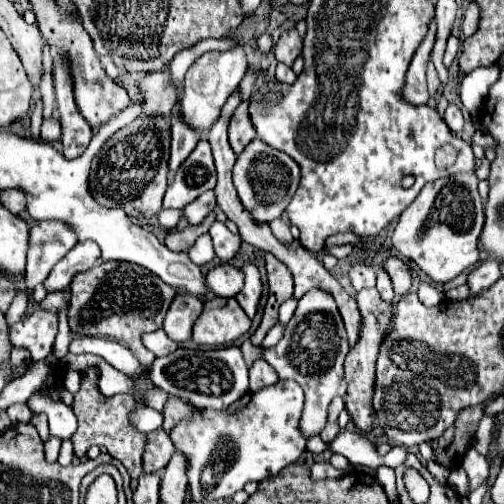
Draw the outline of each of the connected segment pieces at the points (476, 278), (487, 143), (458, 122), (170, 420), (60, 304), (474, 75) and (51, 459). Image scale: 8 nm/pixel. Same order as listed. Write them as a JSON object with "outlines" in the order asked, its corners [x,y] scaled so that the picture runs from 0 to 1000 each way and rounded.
{"outlines":[[[[962,514],[962,518],[954,518],[954,526],[931,546],[931,558],[927,558],[931,569],[935,569],[935,585],[950,581],[954,573],[966,573],[990,550],[994,550],[994,538],[990,538],[986,514]]],[[[942,260],[942,268],[938,268],[938,276],[935,276],[935,288],[954,288],[958,296],[982,296],[982,276],[966,264],[966,260]]],[[[891,208],[879,236],[883,236],[883,244],[891,248],[895,260],[911,264],[919,256],[919,228],[915,228],[915,216],[907,208]]],[[[339,788],[339,792],[331,796],[331,808],[323,812],[323,827],[327,827],[323,851],[327,851],[331,859],[339,859],[339,851],[343,851],[351,839],[359,839],[363,831],[379,831],[379,827],[383,827],[383,808],[371,804],[371,800],[363,800],[359,792]]],[[[97,581],[89,593],[85,593],[85,601],[81,601],[81,609],[85,613],[113,613],[113,617],[121,617],[125,609],[133,609],[133,581]]],[[[966,133],[966,137],[942,137],[935,141],[931,149],[919,153],[915,161],[915,200],[919,200],[919,212],[942,228],[954,220],[962,196],[966,196],[966,185],[970,185],[970,173],[978,169],[978,161],[986,161],[990,153],[990,133]]],[[[101,867],[101,871],[89,879],[89,915],[93,915],[93,919],[109,919],[109,915],[113,915],[117,887],[121,887],[121,875],[117,875],[113,867]]]]}

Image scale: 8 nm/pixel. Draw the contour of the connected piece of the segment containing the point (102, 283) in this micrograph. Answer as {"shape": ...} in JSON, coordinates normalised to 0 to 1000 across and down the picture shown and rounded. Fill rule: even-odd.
{"shape":[[[208,522],[157,542],[141,558],[141,597],[137,597],[137,649],[153,669],[220,669],[248,681],[272,708],[280,728],[296,732],[308,704],[296,700],[280,677],[284,661],[312,657],[323,649],[323,629],[347,589],[347,573],[327,565],[296,534],[264,522]]]}

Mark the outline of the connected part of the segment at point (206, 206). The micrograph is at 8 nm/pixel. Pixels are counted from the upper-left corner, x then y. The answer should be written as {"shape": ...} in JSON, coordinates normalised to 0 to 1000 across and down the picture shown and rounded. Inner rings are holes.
{"shape":[[[423,379],[403,383],[399,391],[391,391],[387,399],[379,399],[375,407],[367,407],[363,431],[375,438],[375,446],[395,446],[395,442],[415,427],[415,419],[419,419],[427,407],[431,407],[427,383],[423,383]]]}

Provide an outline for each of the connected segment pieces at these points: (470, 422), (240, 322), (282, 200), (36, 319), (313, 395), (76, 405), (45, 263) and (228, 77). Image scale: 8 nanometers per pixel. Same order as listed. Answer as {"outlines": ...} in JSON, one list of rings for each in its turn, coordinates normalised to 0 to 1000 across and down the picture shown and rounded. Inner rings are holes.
{"outlines":[[[[974,784],[966,796],[938,804],[938,808],[923,808],[907,819],[903,839],[867,871],[867,887],[859,891],[867,923],[875,923],[891,935],[915,927],[915,915],[919,915],[927,891],[938,887],[946,843],[962,823],[962,808],[978,792],[986,792],[986,784]]],[[[423,589],[407,601],[403,621],[383,645],[383,677],[391,685],[442,688],[486,665],[494,649],[498,633],[466,593]]],[[[502,276],[482,304],[470,308],[470,323],[462,331],[462,367],[482,411],[502,427],[502,435],[514,442],[538,442],[542,435],[558,431],[581,395],[581,383],[593,367],[593,327],[569,304],[526,288],[518,276]]],[[[73,613],[30,641],[18,653],[18,665],[26,685],[54,692],[69,716],[89,712],[101,700],[113,665],[113,621]]],[[[617,573],[593,593],[589,617],[569,641],[562,673],[522,700],[522,712],[550,736],[554,752],[577,752],[605,776],[605,808],[593,835],[605,871],[641,855],[649,835],[649,804],[661,788],[685,784],[688,776],[681,752],[681,716],[688,696],[688,665],[665,593],[641,573]]],[[[173,728],[161,736],[161,772],[149,780],[145,792],[145,819],[153,823],[157,851],[141,867],[145,891],[153,907],[165,907],[177,887],[208,887],[220,907],[236,911],[260,946],[276,946],[284,938],[284,891],[288,891],[288,859],[268,851],[256,835],[256,819],[280,808],[280,796],[272,796],[268,784],[224,784],[208,788],[196,772],[196,740],[192,728]]],[[[77,438],[62,454],[58,502],[54,502],[54,542],[50,542],[50,581],[65,585],[69,565],[85,562],[105,534],[105,526],[129,510],[137,494],[153,482],[153,470],[137,462],[133,446],[117,438]]],[[[482,93],[458,101],[415,101],[403,105],[371,141],[363,165],[363,196],[359,196],[359,236],[387,260],[411,264],[423,252],[423,240],[435,236],[438,212],[454,196],[454,188],[470,177],[474,161],[486,153],[490,121]]]]}

